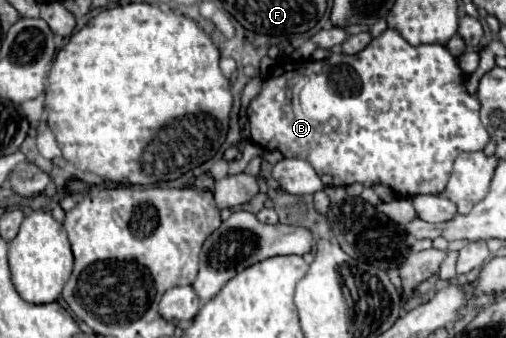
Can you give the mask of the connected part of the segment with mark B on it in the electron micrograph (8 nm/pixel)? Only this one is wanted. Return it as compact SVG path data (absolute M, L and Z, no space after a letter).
M388 28L382 36L374 38L362 52L348 56L348 54L330 54L328 58L314 62L306 60L298 64L296 68L286 68L284 62L276 66L270 76L264 80L260 94L250 102L248 106L248 118L250 118L250 136L256 144L260 144L264 150L280 150L286 158L302 158L310 162L310 166L316 170L324 186L348 186L354 182L360 182L362 186L374 186L384 184L390 186L398 196L412 198L418 194L438 194L444 190L452 164L460 152L476 152L484 150L490 136L486 128L480 124L480 102L476 96L470 96L464 88L464 74L460 72L456 58L446 50L446 46L432 44L432 46L412 46L408 44L396 30Z

